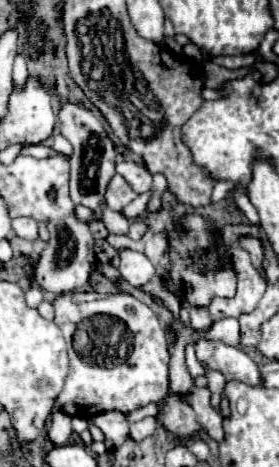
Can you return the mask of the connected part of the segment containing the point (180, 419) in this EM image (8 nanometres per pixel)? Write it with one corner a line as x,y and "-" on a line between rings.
178,394
168,396
162,402
162,410
158,412
158,420
178,438
194,436
200,430
200,424
196,422
196,416
194,416
194,410

